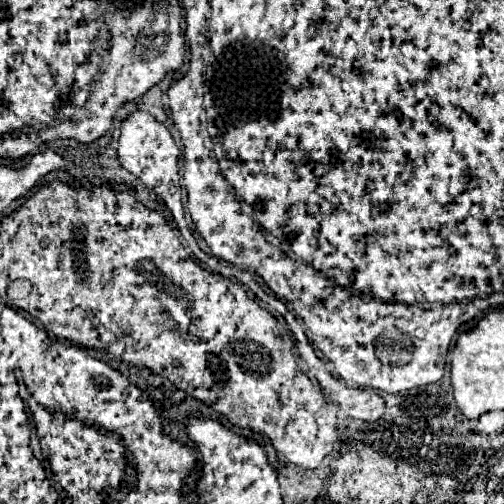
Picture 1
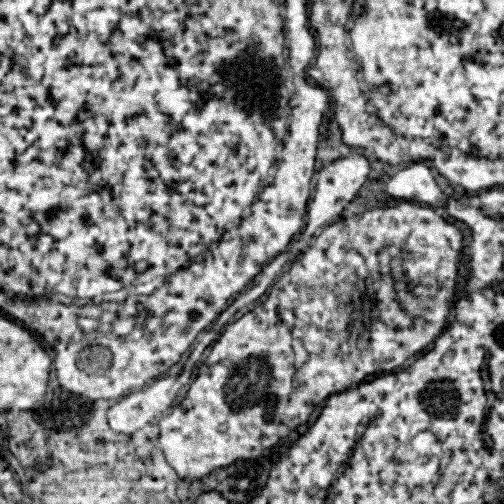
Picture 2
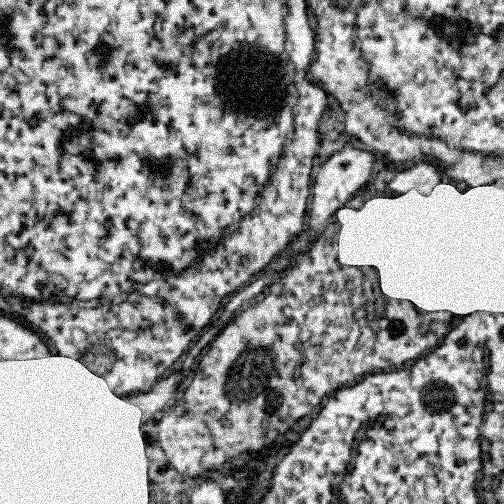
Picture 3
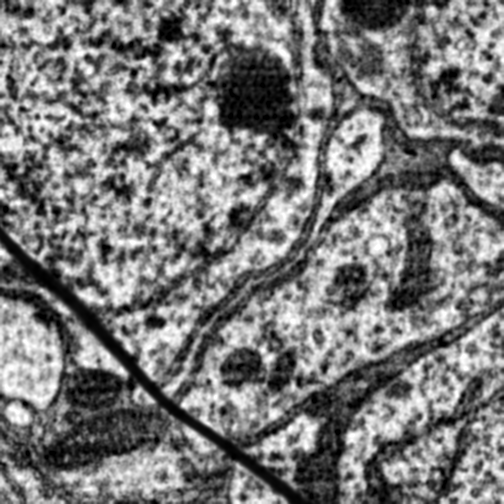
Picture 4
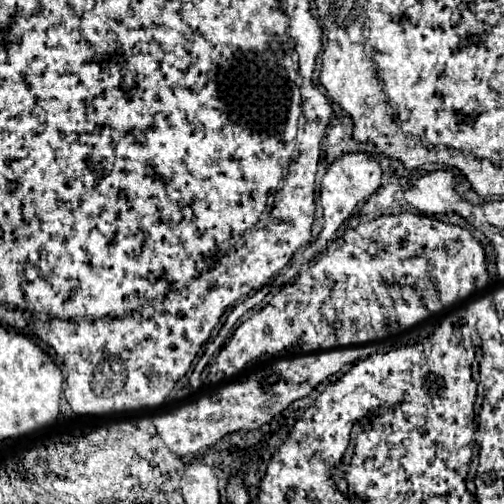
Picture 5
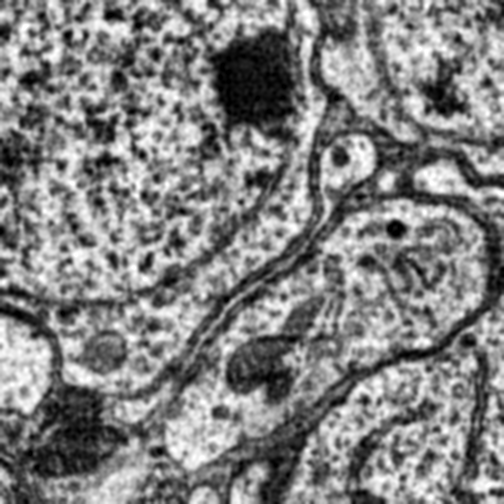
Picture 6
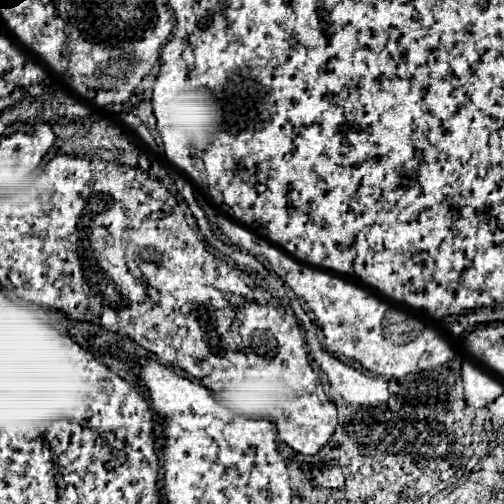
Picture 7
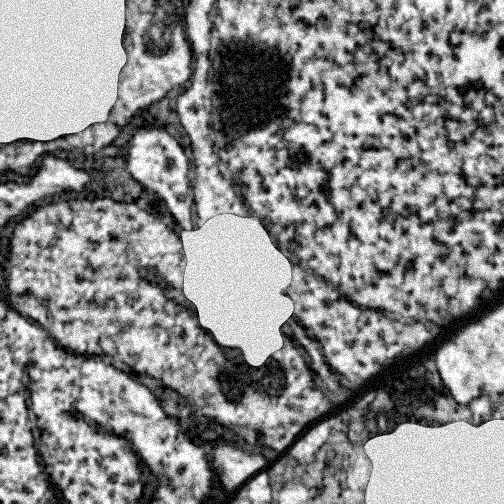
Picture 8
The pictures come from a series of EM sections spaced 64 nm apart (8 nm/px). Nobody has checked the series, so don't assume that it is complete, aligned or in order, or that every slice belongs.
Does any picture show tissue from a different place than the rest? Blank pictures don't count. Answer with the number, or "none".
none

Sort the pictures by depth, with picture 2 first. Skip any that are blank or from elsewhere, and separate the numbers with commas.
2, 3, 5, 6, 8, 1, 4, 7

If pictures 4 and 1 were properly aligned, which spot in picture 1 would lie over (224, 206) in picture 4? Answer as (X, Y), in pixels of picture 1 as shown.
(272, 198)

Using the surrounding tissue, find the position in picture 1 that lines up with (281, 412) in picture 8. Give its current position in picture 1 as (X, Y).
(271, 401)

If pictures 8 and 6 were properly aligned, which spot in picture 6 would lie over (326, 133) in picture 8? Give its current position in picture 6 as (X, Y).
(181, 129)

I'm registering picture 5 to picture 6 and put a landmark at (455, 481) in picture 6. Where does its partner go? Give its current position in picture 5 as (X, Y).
(453, 475)

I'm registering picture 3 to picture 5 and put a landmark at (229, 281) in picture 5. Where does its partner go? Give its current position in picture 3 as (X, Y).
(225, 270)

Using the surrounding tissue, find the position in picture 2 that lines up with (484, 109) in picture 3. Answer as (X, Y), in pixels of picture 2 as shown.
(484, 109)

